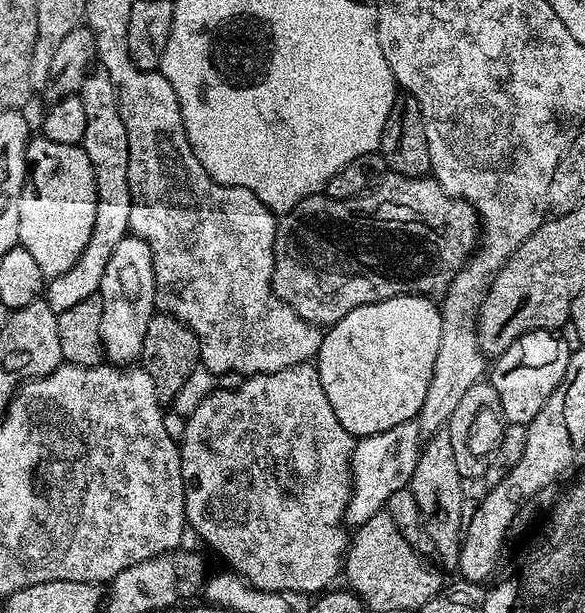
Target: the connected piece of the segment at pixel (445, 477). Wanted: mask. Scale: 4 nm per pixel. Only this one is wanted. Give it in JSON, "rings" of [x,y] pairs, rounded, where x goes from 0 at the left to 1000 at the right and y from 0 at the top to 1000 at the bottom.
{"rings":[[[762,700],[740,706],[721,724],[716,750],[706,765],[699,790],[706,811],[713,811],[713,830],[720,830],[723,865],[728,878],[744,891],[744,905],[759,927],[783,927],[785,887],[795,865],[795,834],[791,840],[791,794],[795,785],[781,772],[781,750],[774,746],[774,719]]]}

